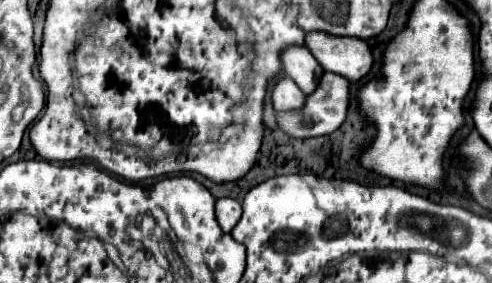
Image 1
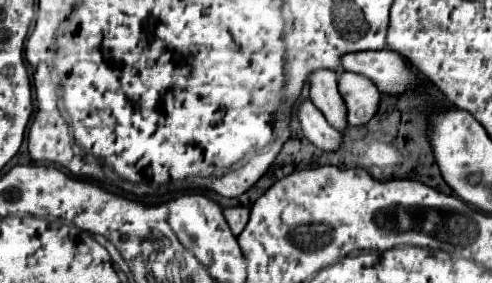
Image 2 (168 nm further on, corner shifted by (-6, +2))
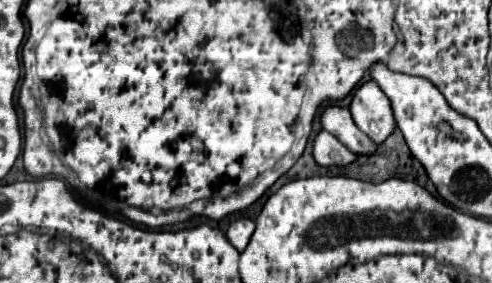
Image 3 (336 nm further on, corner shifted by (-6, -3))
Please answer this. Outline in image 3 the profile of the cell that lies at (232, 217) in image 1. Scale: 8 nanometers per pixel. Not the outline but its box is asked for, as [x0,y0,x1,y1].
[226,218,254,252]

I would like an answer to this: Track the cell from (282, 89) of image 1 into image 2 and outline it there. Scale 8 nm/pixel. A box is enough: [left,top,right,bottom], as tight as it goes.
[298,101,342,153]

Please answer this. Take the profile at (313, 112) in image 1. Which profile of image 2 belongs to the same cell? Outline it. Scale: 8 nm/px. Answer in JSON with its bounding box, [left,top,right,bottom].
[338,71,382,125]

